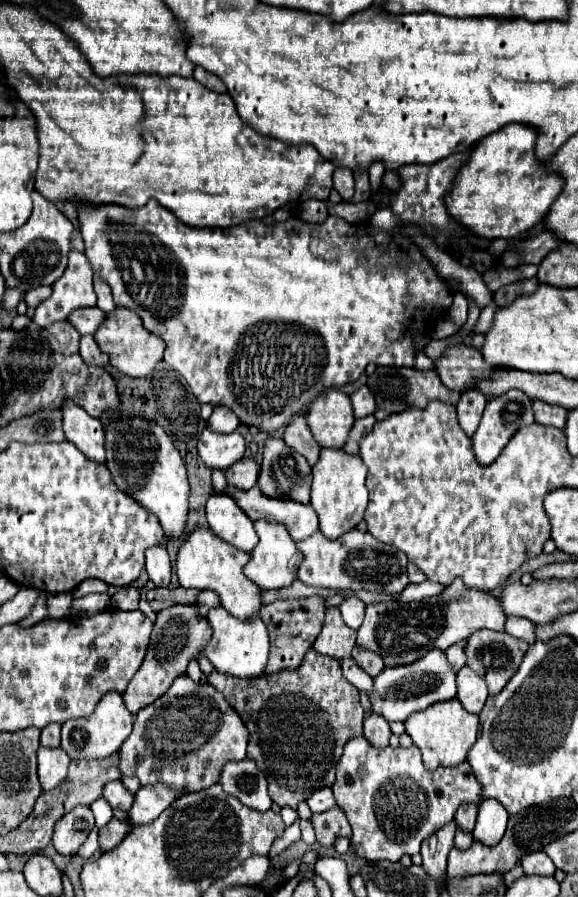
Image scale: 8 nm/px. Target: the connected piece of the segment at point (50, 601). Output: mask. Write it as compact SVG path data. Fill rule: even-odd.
M58 593L58 595L48 595L46 599L46 611L48 617L46 619L64 619L70 613L74 613L74 609L70 607L74 601L72 593Z

